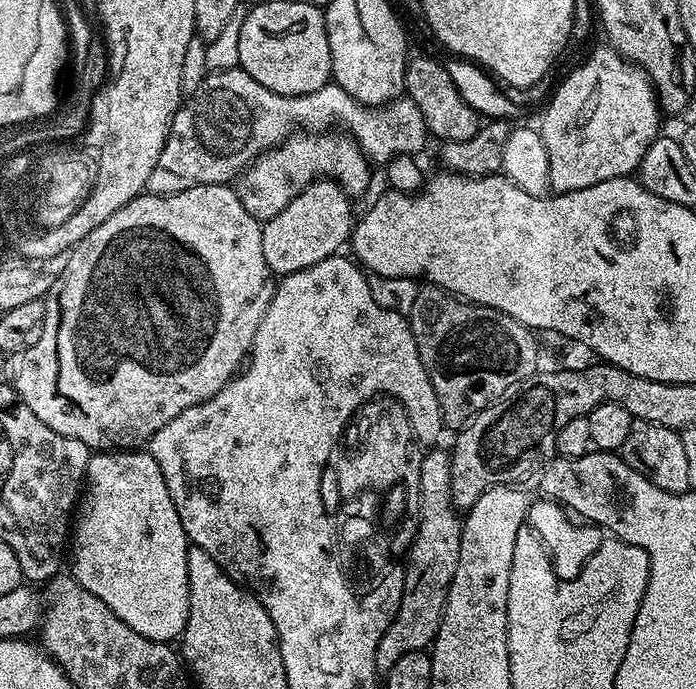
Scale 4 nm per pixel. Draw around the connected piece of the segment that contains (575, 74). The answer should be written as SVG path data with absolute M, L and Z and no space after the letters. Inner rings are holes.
M611 46L603 47L593 47L588 55L577 63L580 65L557 86L556 93L553 94L552 101L549 102L548 109L544 112L544 121L538 124L538 131L542 142L546 146L546 154L548 155L548 187L556 194L582 190L586 186L594 186L598 182L606 182L610 178L618 178L619 176L631 177L639 169L646 150L662 132L662 128L660 128L662 109L659 100L656 98L656 91L652 89L652 84L648 81L647 74L642 69L637 68L635 64L629 62L629 60L625 60L623 56L619 56Z

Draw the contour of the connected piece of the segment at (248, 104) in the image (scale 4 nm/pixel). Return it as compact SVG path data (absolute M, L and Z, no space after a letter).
M239 66L222 69L221 72L209 71L198 90L191 93L174 114L168 137L162 146L162 154L158 154L158 166L154 166L154 171L150 174L147 191L154 196L169 196L203 184L228 184L235 181L263 152L288 139L297 129L328 130L331 129L328 128L331 124L337 124L340 127L337 129L351 136L369 161L376 166L387 165L396 156L415 157L416 152L422 151L424 143L430 140L422 110L418 110L418 106L414 106L414 102L406 94L390 104L369 106L346 94L342 86L329 82L310 94L283 96L274 94L274 90L266 90L262 82L254 82L254 78L250 78L250 74L246 74Z

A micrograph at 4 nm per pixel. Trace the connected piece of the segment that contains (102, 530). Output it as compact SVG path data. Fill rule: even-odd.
M117 450L115 452L97 451L88 457L88 474L78 501L78 511L74 516L74 527L70 532L70 575L83 588L90 590L94 598L106 602L106 606L130 630L142 634L142 638L150 638L161 642L172 642L172 639L183 633L188 621L188 571L186 570L186 554L190 541L186 530L182 530L182 522L178 518L178 510L174 510L174 502L170 498L170 490L166 490L166 478L162 478L162 470L158 462L154 462L151 452L147 450Z

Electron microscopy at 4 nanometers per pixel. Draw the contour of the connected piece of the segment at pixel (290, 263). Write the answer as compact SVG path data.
M315 180L302 194L295 196L286 206L286 210L279 212L274 218L263 221L262 224L262 254L266 258L266 266L277 277L283 278L297 272L306 270L306 266L314 266L314 262L322 262L326 258L337 255L340 248L349 243L354 227L354 215L352 216L353 201L341 190L335 180Z

